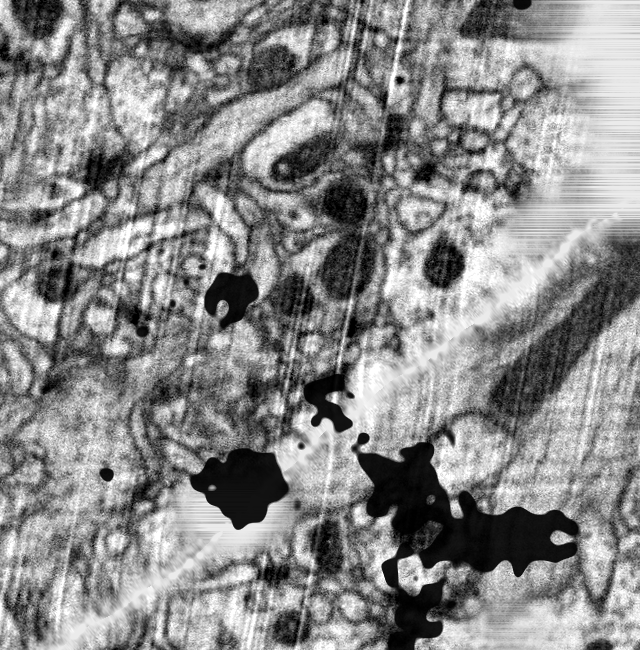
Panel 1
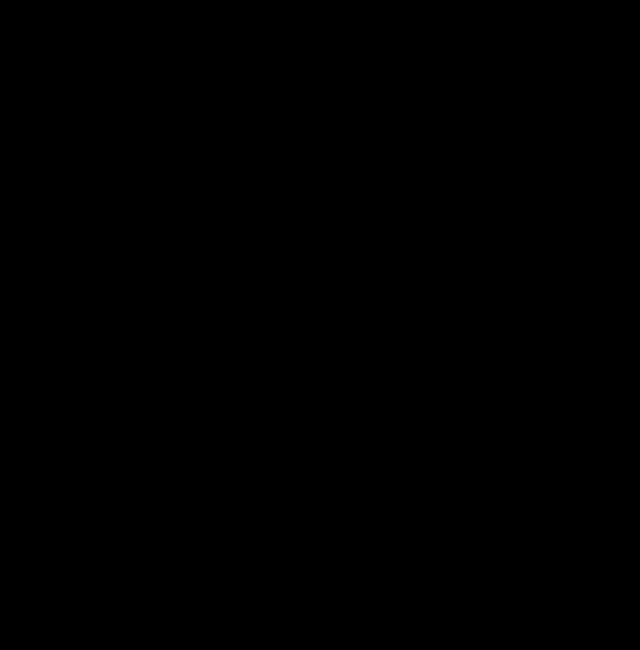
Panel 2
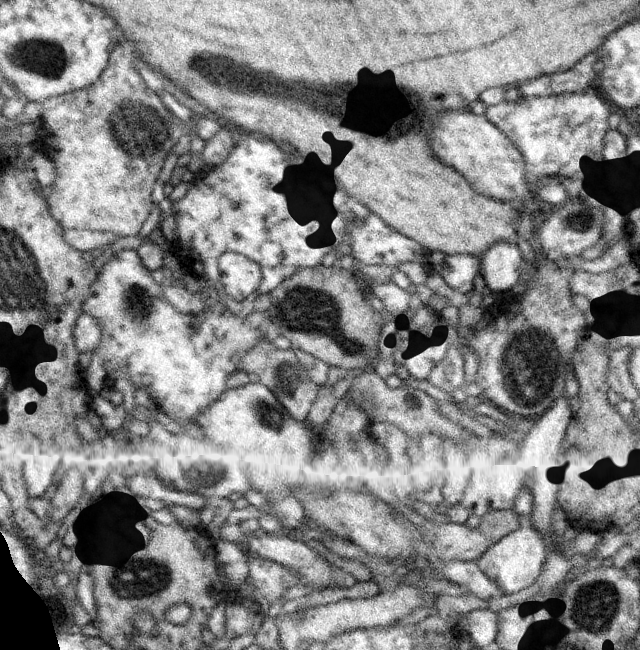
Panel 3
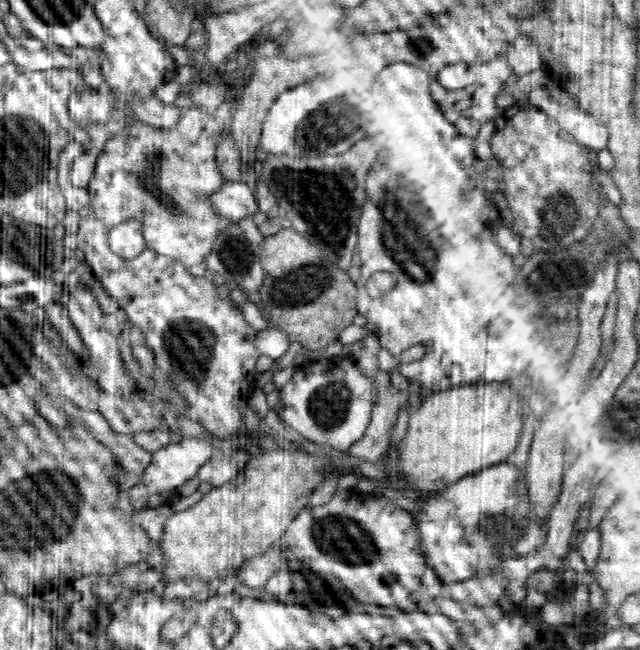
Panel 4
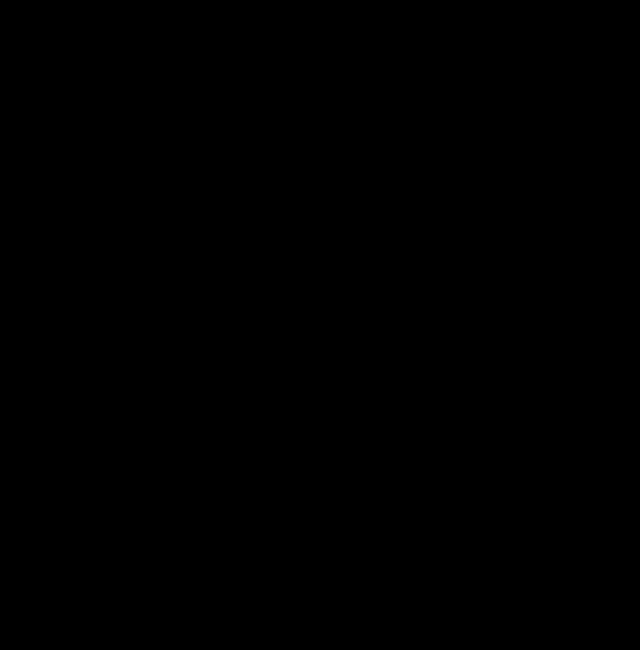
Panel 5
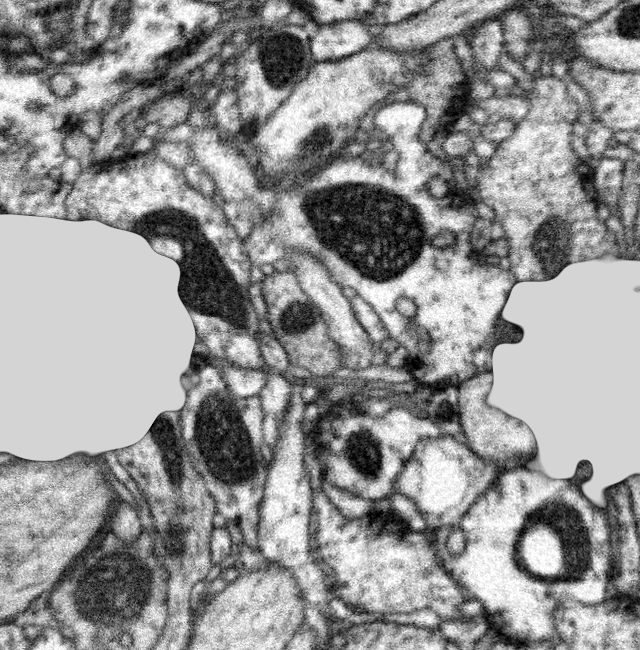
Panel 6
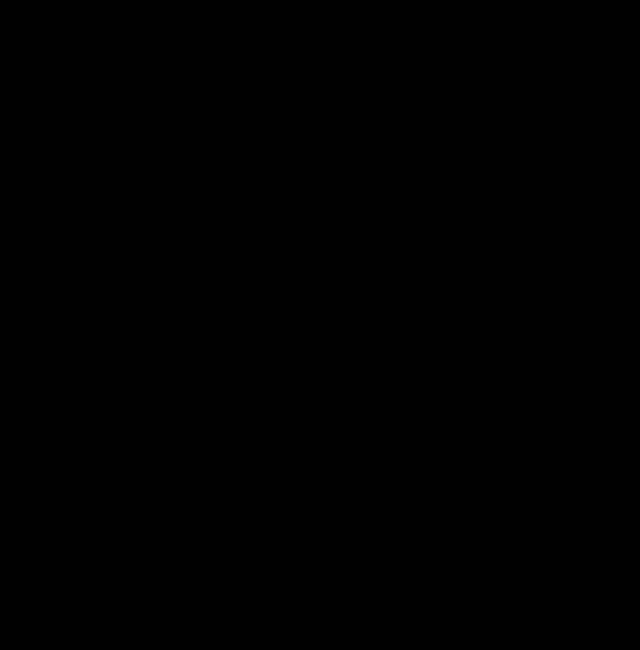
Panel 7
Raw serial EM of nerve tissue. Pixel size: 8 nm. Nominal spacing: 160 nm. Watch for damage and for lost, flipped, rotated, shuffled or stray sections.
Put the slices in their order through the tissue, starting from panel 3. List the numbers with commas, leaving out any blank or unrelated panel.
3, 1, 4, 6

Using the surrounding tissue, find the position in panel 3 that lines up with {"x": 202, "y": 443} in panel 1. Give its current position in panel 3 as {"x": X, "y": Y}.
{"x": 538, "y": 363}

